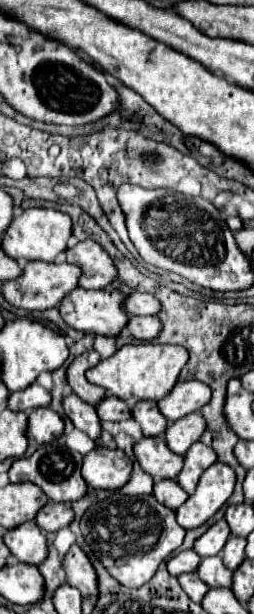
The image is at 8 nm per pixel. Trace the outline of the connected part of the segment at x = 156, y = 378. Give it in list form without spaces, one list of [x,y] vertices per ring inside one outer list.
[[[126,344],[112,358],[102,360],[98,366],[88,370],[88,380],[96,386],[106,388],[120,400],[162,400],[172,392],[178,382],[180,370],[188,362],[188,350],[170,344]]]

